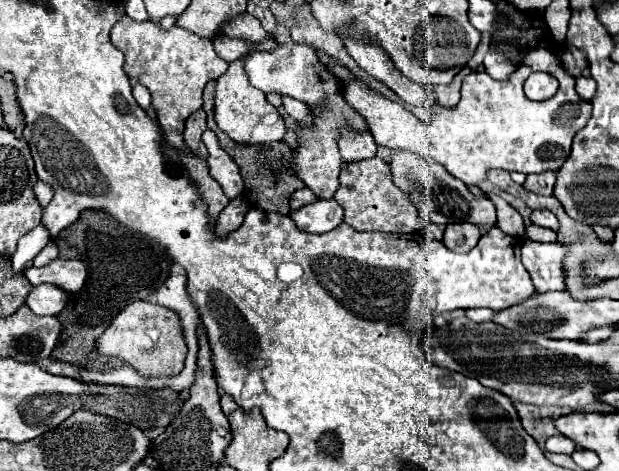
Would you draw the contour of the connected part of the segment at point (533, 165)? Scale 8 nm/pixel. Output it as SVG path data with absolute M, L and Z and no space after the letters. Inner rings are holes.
M534 49L528 53L528 61L524 61L516 71L516 77L508 77L508 81L496 81L488 73L466 75L462 83L462 99L456 109L434 105L428 123L420 121L402 105L390 101L360 79L354 79L344 87L344 99L368 121L368 129L378 145L408 149L426 159L434 159L466 185L482 183L490 169L520 171L526 175L558 171L570 155L574 135L588 123L592 113L592 105L576 93L576 77L568 75L558 57L548 49ZM534 71L550 71L560 81L560 89L552 99L524 99L522 83Z

